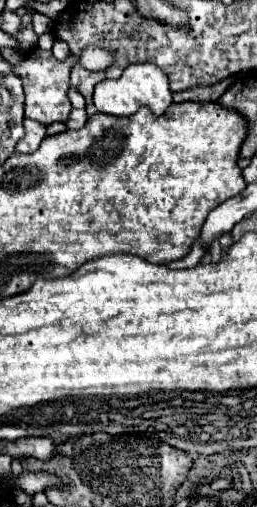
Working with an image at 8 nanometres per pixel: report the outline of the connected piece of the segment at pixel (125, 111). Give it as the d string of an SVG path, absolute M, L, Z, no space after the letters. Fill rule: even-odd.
M131 64L121 78L117 80L103 80L101 84L95 86L93 102L99 112L103 114L113 114L113 116L131 116L137 108L147 106L155 116L163 114L171 104L173 104L173 94L169 90L169 80L167 76L155 68L153 64Z

